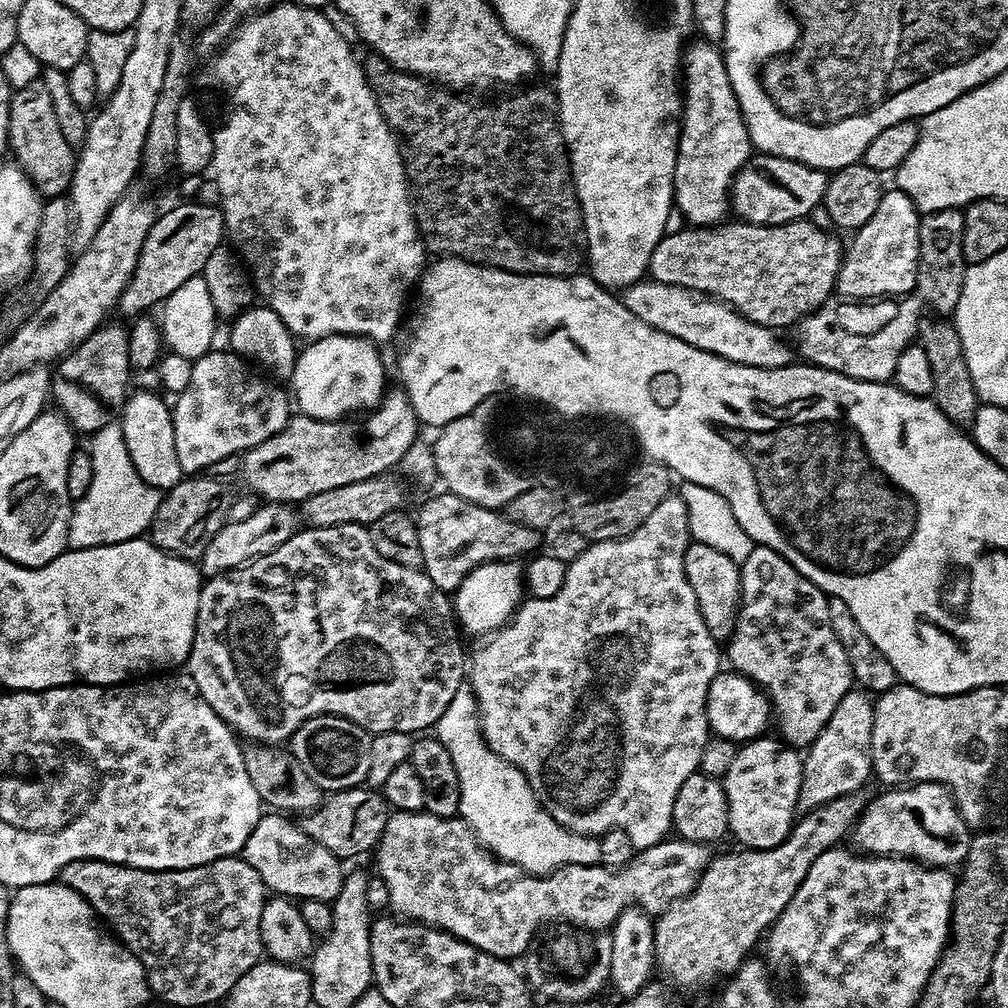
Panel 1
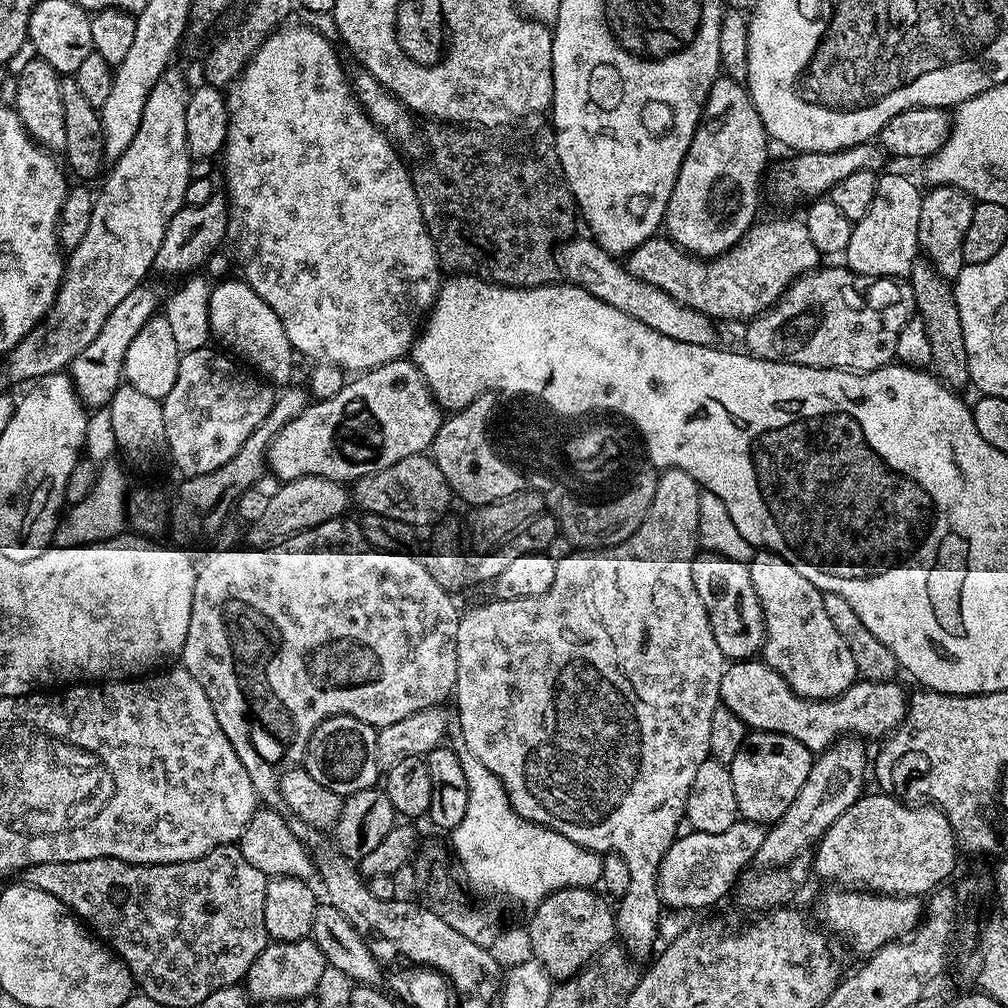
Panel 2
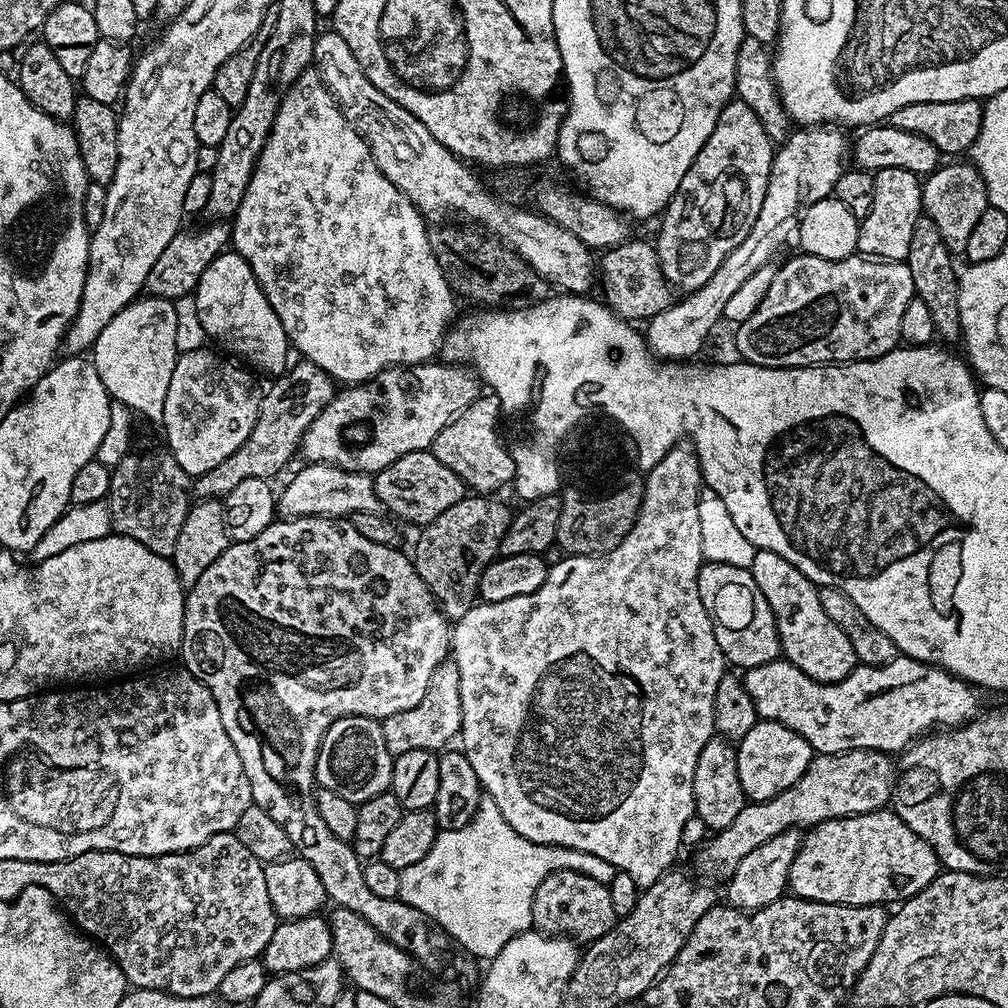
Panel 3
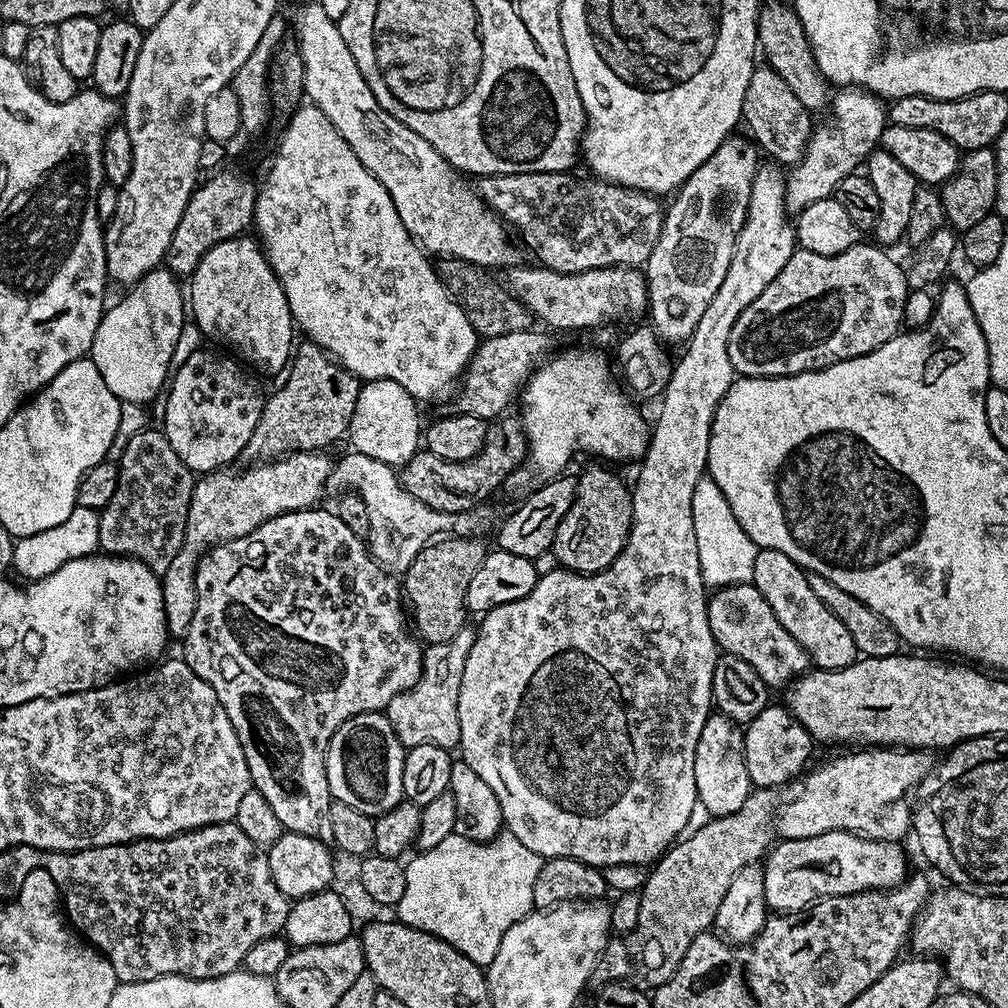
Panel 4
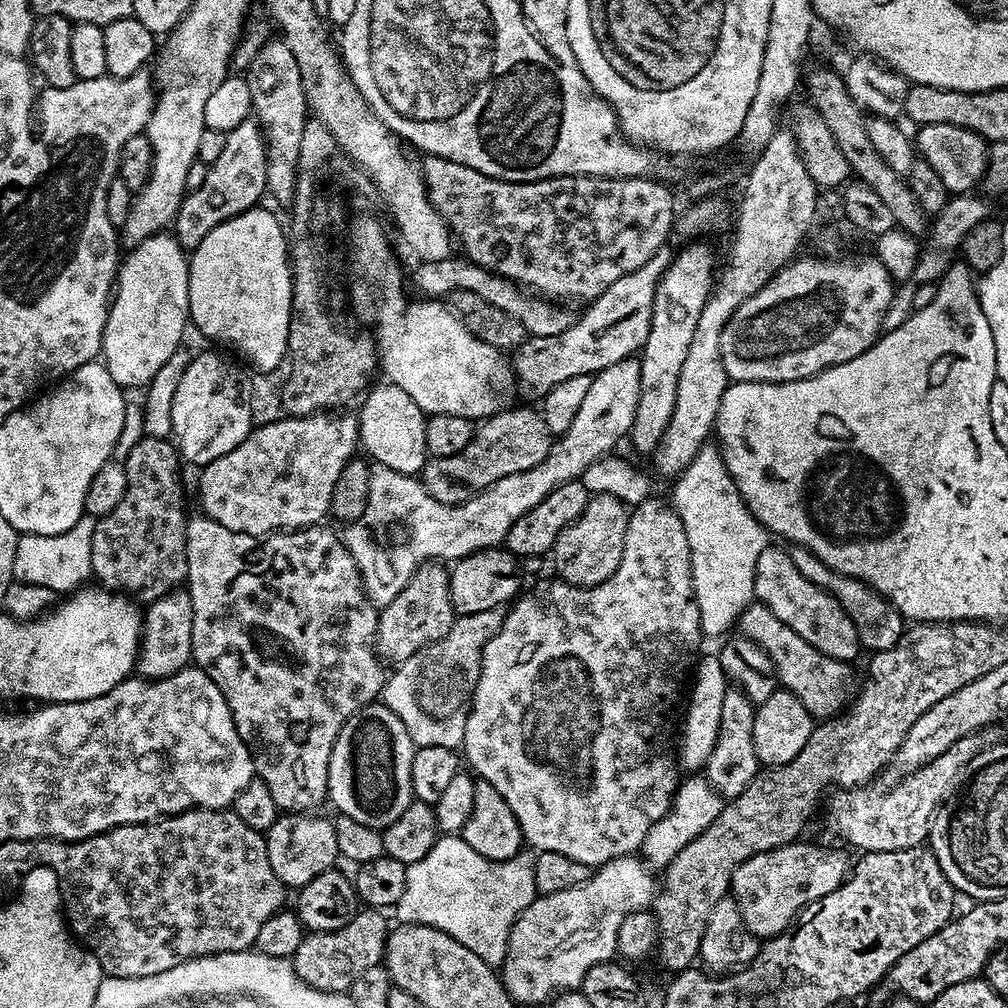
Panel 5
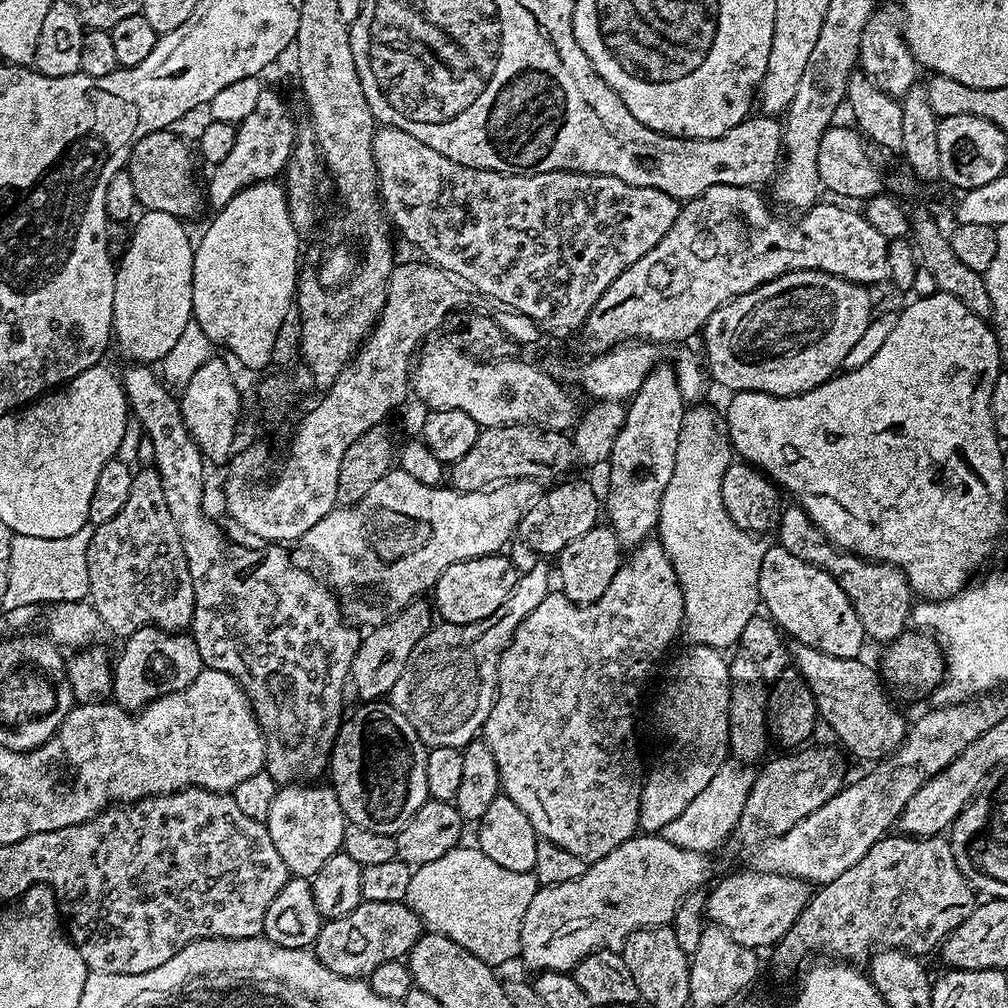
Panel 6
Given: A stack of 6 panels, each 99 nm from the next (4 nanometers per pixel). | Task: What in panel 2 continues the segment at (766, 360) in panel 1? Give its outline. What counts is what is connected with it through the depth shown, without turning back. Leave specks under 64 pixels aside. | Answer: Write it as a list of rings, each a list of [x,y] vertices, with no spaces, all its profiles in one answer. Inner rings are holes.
[[[573,238],[561,243],[558,248],[558,268],[566,275],[567,283],[594,294],[594,298],[602,298],[614,310],[622,310],[622,314],[630,314],[638,322],[687,344],[711,345],[716,336],[717,325],[703,312],[695,312],[685,304],[680,304],[670,294],[658,290],[658,286],[650,286],[628,272],[623,263],[620,264],[615,255],[608,253],[600,244],[591,238],[579,240]]]

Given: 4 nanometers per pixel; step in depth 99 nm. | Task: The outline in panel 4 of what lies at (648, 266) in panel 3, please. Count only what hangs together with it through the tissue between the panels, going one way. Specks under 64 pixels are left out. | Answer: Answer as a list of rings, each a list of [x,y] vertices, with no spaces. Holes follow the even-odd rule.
[[[527,262],[513,264],[503,273],[508,293],[516,296],[537,321],[552,328],[596,328],[607,320],[624,320],[627,316],[644,316],[648,307],[648,281],[639,267],[599,268],[585,272],[555,272],[543,266],[531,268]]]

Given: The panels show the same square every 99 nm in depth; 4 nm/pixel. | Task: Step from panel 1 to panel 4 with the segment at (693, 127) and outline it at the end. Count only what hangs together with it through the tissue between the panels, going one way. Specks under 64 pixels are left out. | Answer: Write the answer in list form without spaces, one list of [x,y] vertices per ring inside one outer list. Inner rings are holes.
[[[733,134],[724,140],[714,154],[690,178],[680,185],[671,197],[672,205],[667,205],[662,222],[662,230],[654,250],[646,265],[648,281],[647,315],[652,315],[650,327],[665,345],[683,345],[692,336],[694,326],[698,326],[698,318],[706,311],[706,306],[714,294],[718,294],[718,286],[722,286],[722,278],[726,278],[726,270],[730,270],[730,258],[734,254],[734,246],[742,226],[746,222],[746,214],[750,206],[750,190],[754,186],[756,169],[762,163],[761,153],[755,143],[743,135]]]

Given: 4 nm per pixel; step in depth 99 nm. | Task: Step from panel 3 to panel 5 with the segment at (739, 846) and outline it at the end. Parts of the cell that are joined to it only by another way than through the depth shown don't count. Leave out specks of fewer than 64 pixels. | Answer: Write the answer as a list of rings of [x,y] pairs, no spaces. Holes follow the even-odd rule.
[[[989,726],[966,738],[958,738],[958,742],[954,742],[954,746],[946,750],[946,754],[934,758],[929,764],[923,764],[915,772],[900,778],[904,780],[898,781],[889,792],[879,792],[878,789],[872,788],[876,786],[859,786],[833,791],[832,801],[830,801],[831,796],[827,801],[829,822],[854,847],[860,848],[861,853],[921,847],[929,839],[932,820],[936,813],[957,791],[961,783],[960,772],[967,773],[973,758],[989,744],[997,743],[1001,739],[998,729],[999,727]]]

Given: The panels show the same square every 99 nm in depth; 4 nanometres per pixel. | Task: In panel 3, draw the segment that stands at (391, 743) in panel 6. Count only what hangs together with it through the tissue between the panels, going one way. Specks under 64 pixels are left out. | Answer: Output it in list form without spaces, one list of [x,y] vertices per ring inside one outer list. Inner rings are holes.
[[[344,716],[341,720],[335,720],[322,738],[316,759],[316,784],[334,790],[334,794],[342,794],[342,798],[359,806],[391,789],[393,759],[379,719]]]

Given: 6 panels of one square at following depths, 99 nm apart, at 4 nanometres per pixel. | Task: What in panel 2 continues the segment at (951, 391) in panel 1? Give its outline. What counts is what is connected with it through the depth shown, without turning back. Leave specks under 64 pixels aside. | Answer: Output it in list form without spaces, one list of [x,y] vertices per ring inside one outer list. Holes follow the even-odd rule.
[[[924,258],[917,259],[916,265],[912,268],[910,287],[915,311],[918,313],[918,318],[922,324],[926,326],[926,335],[930,338],[931,371],[941,382],[953,390],[969,387],[970,362],[966,354],[966,334],[962,334],[962,314],[958,314],[955,287],[942,274],[938,274],[936,268]]]

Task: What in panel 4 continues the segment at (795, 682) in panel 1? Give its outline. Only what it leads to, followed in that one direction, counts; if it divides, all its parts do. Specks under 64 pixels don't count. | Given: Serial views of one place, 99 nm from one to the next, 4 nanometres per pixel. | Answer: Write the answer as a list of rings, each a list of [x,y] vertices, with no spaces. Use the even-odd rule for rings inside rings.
[[[762,548],[757,551],[754,558],[754,574],[751,583],[755,584],[762,598],[770,602],[770,610],[774,610],[774,618],[778,618],[782,626],[786,626],[790,638],[794,638],[794,642],[798,642],[798,646],[806,650],[809,661],[816,668],[850,666],[858,659],[854,638],[850,638],[846,626],[842,626],[842,622],[838,622],[838,618],[834,618],[834,614],[830,614],[826,606],[822,606],[818,594],[810,590],[808,577],[809,573],[790,558],[786,558],[786,554],[778,550]]]

